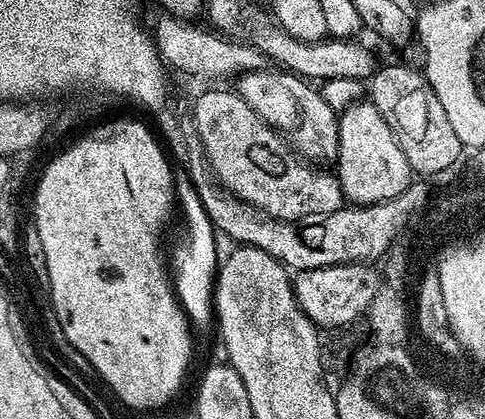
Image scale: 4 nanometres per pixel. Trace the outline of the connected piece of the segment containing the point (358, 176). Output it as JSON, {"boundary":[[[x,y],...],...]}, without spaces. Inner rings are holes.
{"boundary":[[[369,101],[347,106],[339,115],[339,158],[337,178],[344,200],[351,205],[384,203],[399,194],[413,182],[413,172],[401,145],[397,145],[393,129],[377,113]]]}

